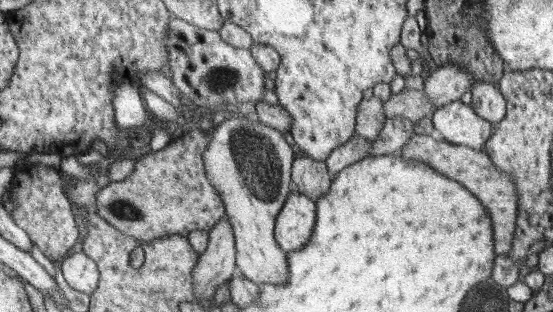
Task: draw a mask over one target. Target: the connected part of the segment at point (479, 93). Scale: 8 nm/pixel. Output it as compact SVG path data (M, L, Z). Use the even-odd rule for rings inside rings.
M479 83L471 89L473 109L480 114L481 119L498 124L506 114L507 103L498 85L491 83Z

